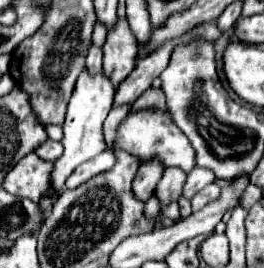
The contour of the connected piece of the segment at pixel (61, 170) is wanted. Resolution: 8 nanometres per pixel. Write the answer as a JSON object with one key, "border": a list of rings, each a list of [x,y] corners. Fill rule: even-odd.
{"border":[[[85,68],[83,74],[79,74],[77,78],[77,84],[75,84],[75,90],[73,90],[73,96],[69,100],[69,108],[67,108],[67,118],[65,118],[65,124],[63,124],[63,154],[59,156],[59,160],[55,160],[55,168],[51,172],[51,194],[47,194],[47,198],[43,198],[43,202],[39,202],[39,210],[45,212],[45,210],[51,210],[55,198],[61,196],[61,192],[65,190],[65,180],[71,176],[71,172],[95,158],[97,154],[101,154],[105,150],[105,140],[103,140],[103,120],[107,118],[111,106],[113,106],[113,94],[115,94],[115,88],[111,86],[111,80],[107,80],[107,76],[101,72],[97,74],[89,74],[89,70]]]}

